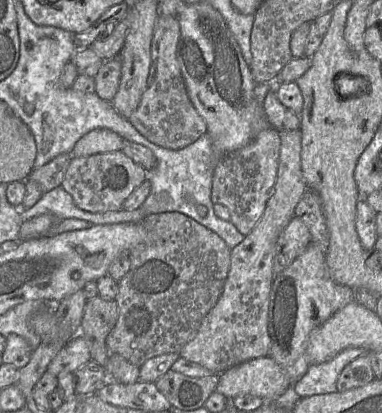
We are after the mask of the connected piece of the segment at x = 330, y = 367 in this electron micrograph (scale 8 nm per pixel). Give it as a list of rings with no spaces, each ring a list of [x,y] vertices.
[[[348,348],[331,360],[310,365],[305,375],[293,386],[300,397],[337,392],[337,379],[346,365],[366,354],[363,348]]]

